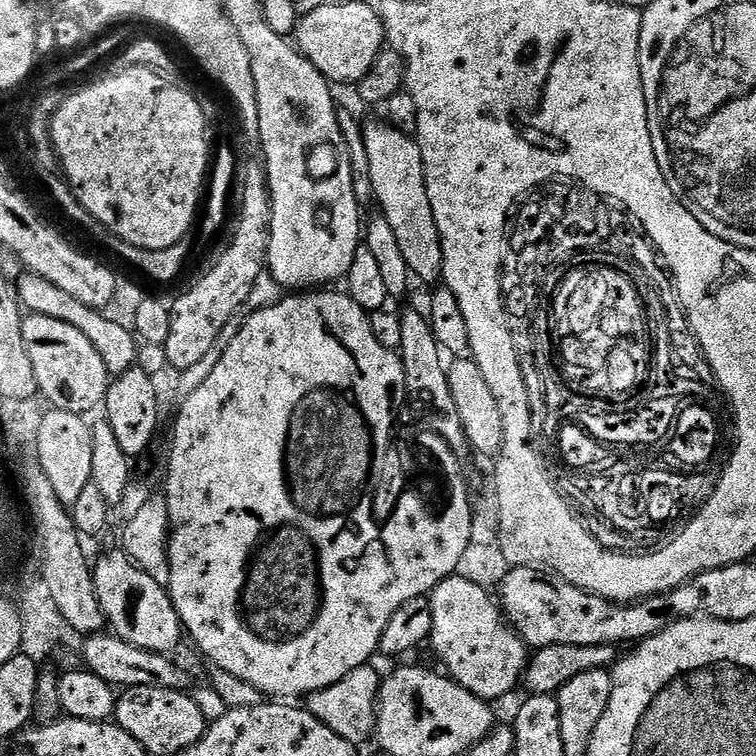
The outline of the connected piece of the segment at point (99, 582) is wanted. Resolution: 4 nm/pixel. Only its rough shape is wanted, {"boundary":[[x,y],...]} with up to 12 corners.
{"boundary":[[123,550],[95,561],[115,635],[173,651],[185,630],[165,585]]}

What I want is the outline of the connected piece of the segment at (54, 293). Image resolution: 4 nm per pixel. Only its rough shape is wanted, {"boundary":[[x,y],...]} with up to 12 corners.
{"boundary":[[21,271],[18,299],[33,316],[86,334],[118,377],[137,367],[133,329]]}

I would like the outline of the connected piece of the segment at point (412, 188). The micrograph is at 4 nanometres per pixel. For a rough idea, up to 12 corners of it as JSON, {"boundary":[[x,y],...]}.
{"boundary":[[392,124],[363,125],[370,182],[413,277],[444,259],[422,150]]}

